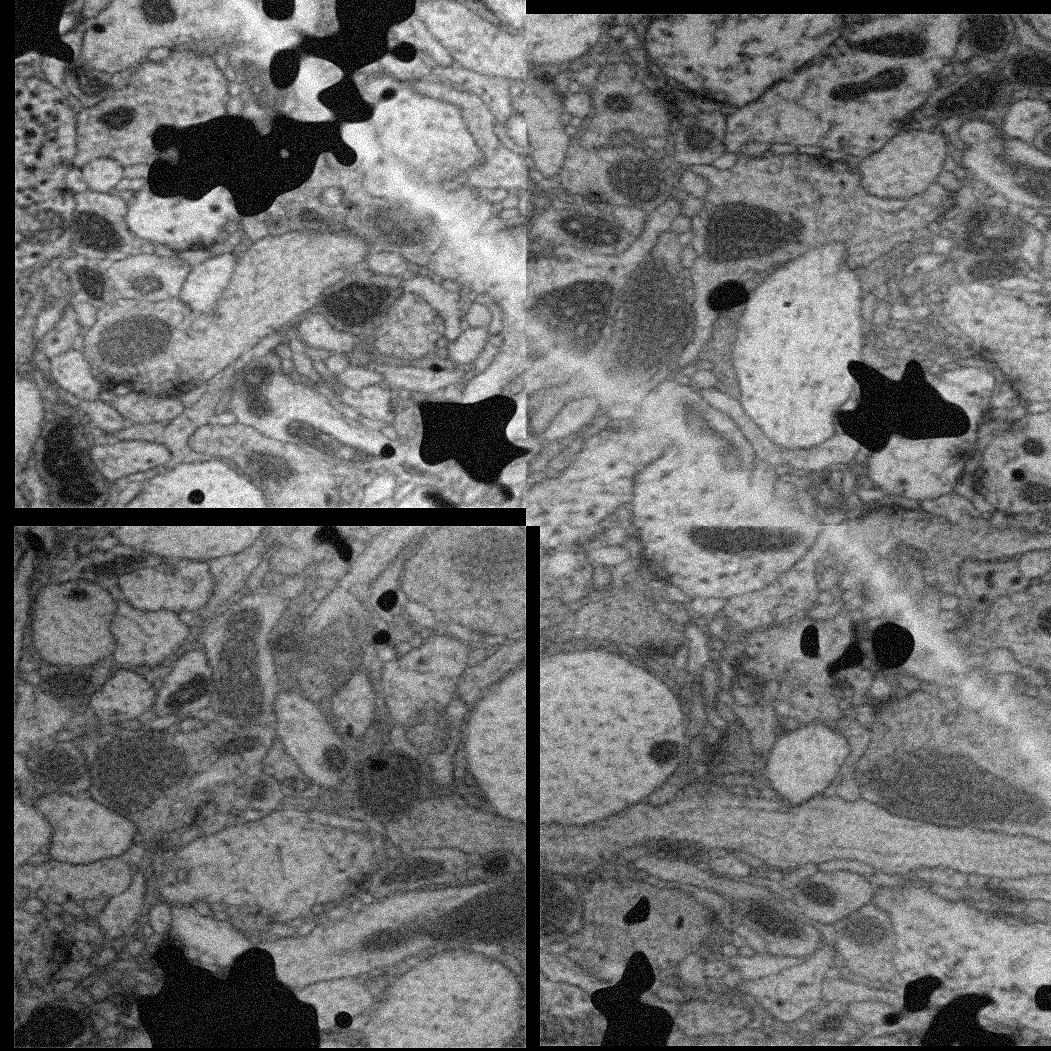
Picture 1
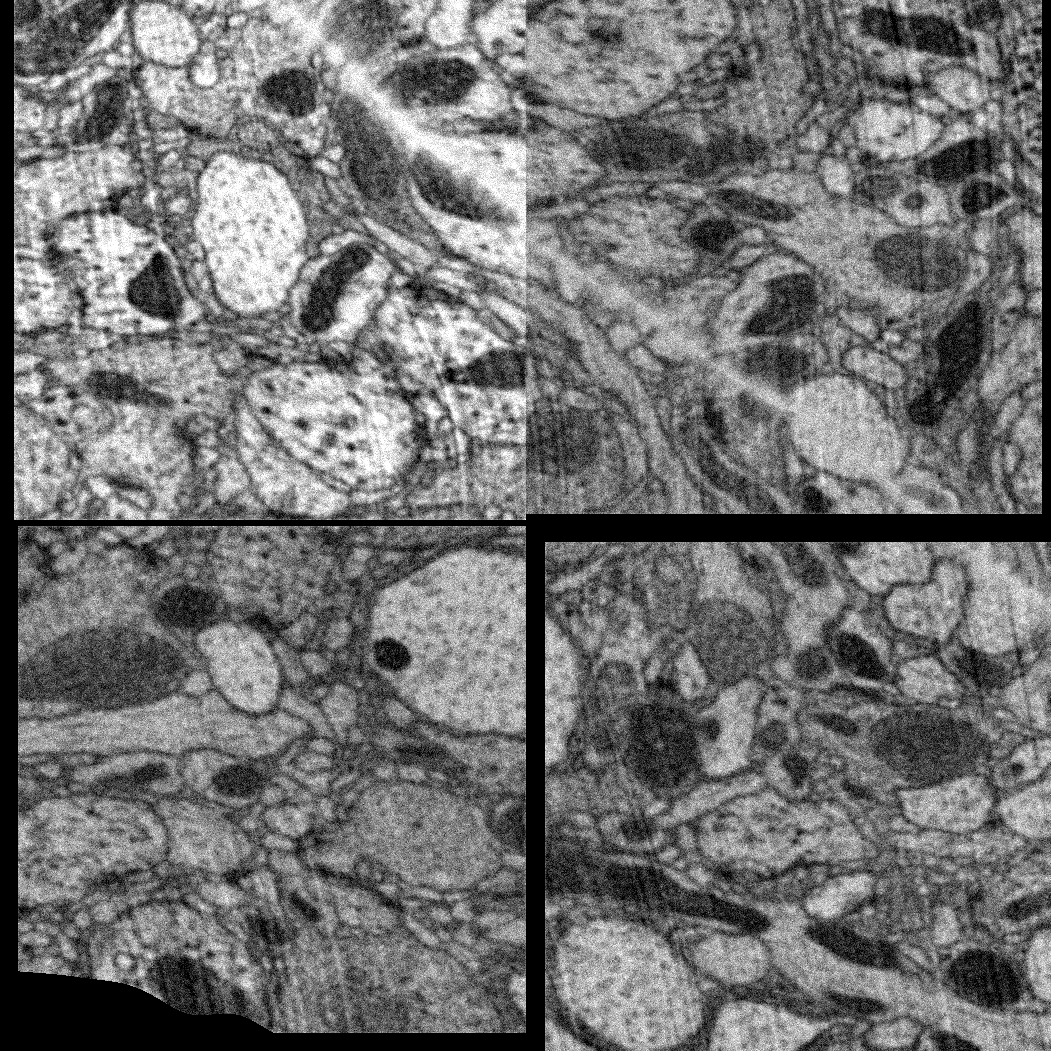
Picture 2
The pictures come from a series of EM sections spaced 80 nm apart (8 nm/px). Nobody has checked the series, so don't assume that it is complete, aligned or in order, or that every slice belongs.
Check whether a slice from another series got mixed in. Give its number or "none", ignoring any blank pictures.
none

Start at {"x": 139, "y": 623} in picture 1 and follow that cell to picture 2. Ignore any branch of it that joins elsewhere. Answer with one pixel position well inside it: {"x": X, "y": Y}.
{"x": 929, "y": 613}

